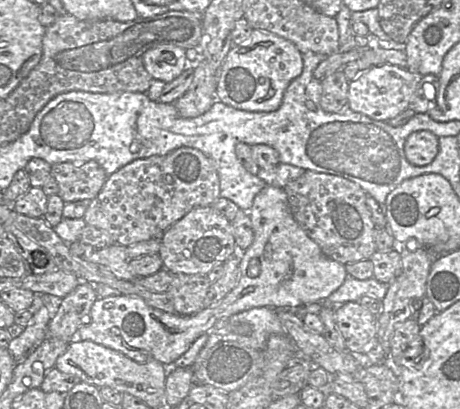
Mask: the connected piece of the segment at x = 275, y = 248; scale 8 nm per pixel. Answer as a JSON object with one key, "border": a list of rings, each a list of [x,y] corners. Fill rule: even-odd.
{"border":[[[267,185],[254,198],[248,212],[254,231],[251,246],[240,254],[239,278],[236,286],[218,303],[191,316],[164,312],[149,306],[139,296],[118,295],[98,298],[93,304],[85,323],[75,333],[75,340],[93,341],[119,351],[136,362],[156,360],[168,369],[182,356],[192,343],[234,315],[255,307],[296,310],[312,303],[323,303],[344,282],[347,271],[344,264],[326,256],[294,218],[283,188]]]}

